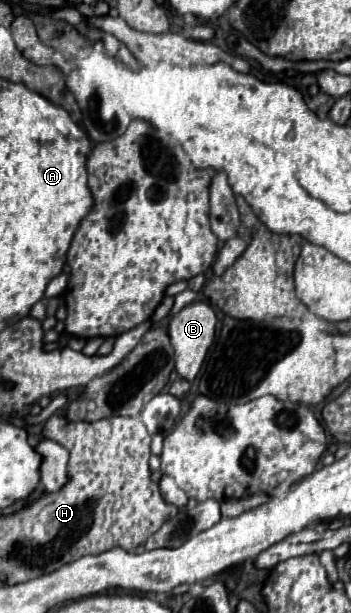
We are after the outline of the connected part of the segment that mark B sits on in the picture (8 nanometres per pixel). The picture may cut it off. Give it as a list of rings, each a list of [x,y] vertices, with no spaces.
[[[196,301],[186,305],[180,313],[172,315],[168,321],[168,337],[174,345],[174,353],[176,353],[176,373],[186,379],[192,381],[196,377],[196,373],[202,367],[202,361],[214,341],[214,331],[216,331],[216,315],[212,311],[212,307],[208,303]]]

